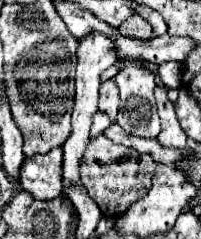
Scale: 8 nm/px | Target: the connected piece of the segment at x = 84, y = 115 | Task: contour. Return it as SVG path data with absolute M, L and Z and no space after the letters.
M91 33L85 39L79 41L77 49L77 75L75 75L75 107L73 107L73 119L71 119L71 135L63 143L63 187L71 185L81 185L81 157L85 153L85 145L89 143L89 129L91 129L91 119L97 113L97 101L99 101L99 85L101 85L101 73L117 63L117 55L113 51L113 43L101 35L101 33Z

